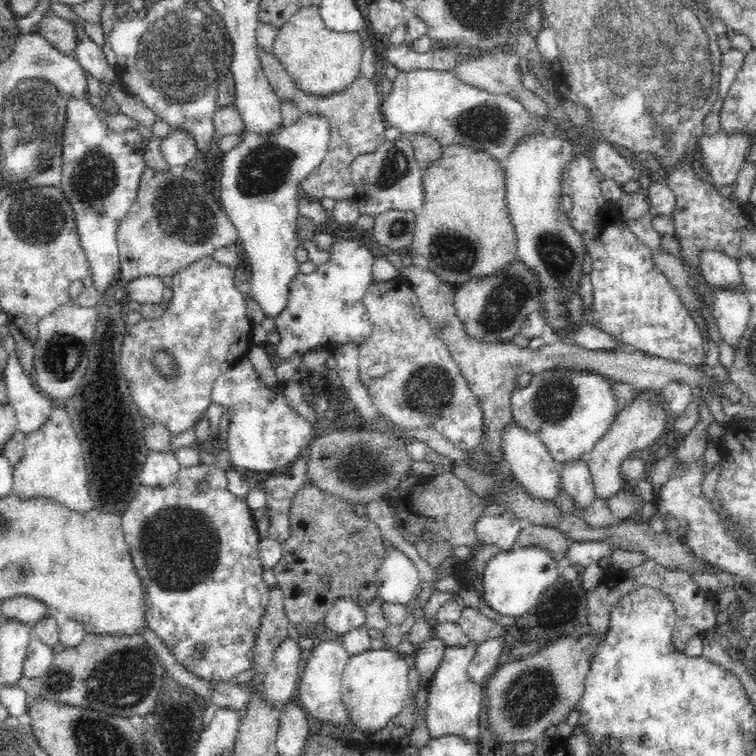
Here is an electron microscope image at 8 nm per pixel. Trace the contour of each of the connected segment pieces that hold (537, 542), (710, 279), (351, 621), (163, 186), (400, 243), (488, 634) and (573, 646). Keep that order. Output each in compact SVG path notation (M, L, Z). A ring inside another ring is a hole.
M532 524L520 531L515 546L516 548L532 546L543 548L543 550L549 552L551 558L564 565L570 543L571 540L557 528Z
M717 250L700 252L701 275L709 285L739 287L742 276L737 261Z
M340 598L327 612L327 615L323 618L323 623L325 628L340 637L341 635L346 634L350 629L358 628L365 624L365 610L362 606L353 602L353 600Z
M146 166L135 204L122 220L117 240L122 279L132 282L142 276L172 277L219 248L239 243L239 236L203 185L193 182L182 190L182 178Z
M390 210L375 218L374 240L396 253L412 243L417 216L412 212Z
M464 607L458 622L460 628L468 635L472 642L480 645L486 639L496 638L496 636L505 636L508 630L506 626L501 626L493 619L485 616L480 609Z
M578 636L578 638L560 638L554 644L546 644L544 650L536 652L521 660L512 660L502 665L492 674L484 688L486 700L486 722L488 730L492 732L496 742L530 742L538 746L542 742L542 734L551 726L564 723L569 714L579 705L580 698L584 696L586 678L590 671L592 654L602 638L600 636Z

